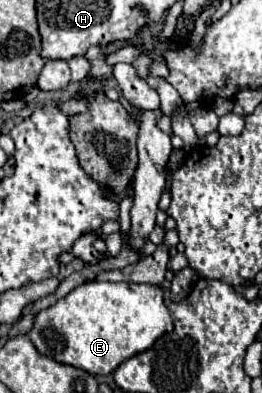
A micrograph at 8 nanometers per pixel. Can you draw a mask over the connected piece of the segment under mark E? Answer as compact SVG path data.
M86 282L54 306L38 312L30 338L48 358L88 370L90 374L112 374L120 362L150 350L158 338L172 330L174 322L164 304L164 290L160 286Z

